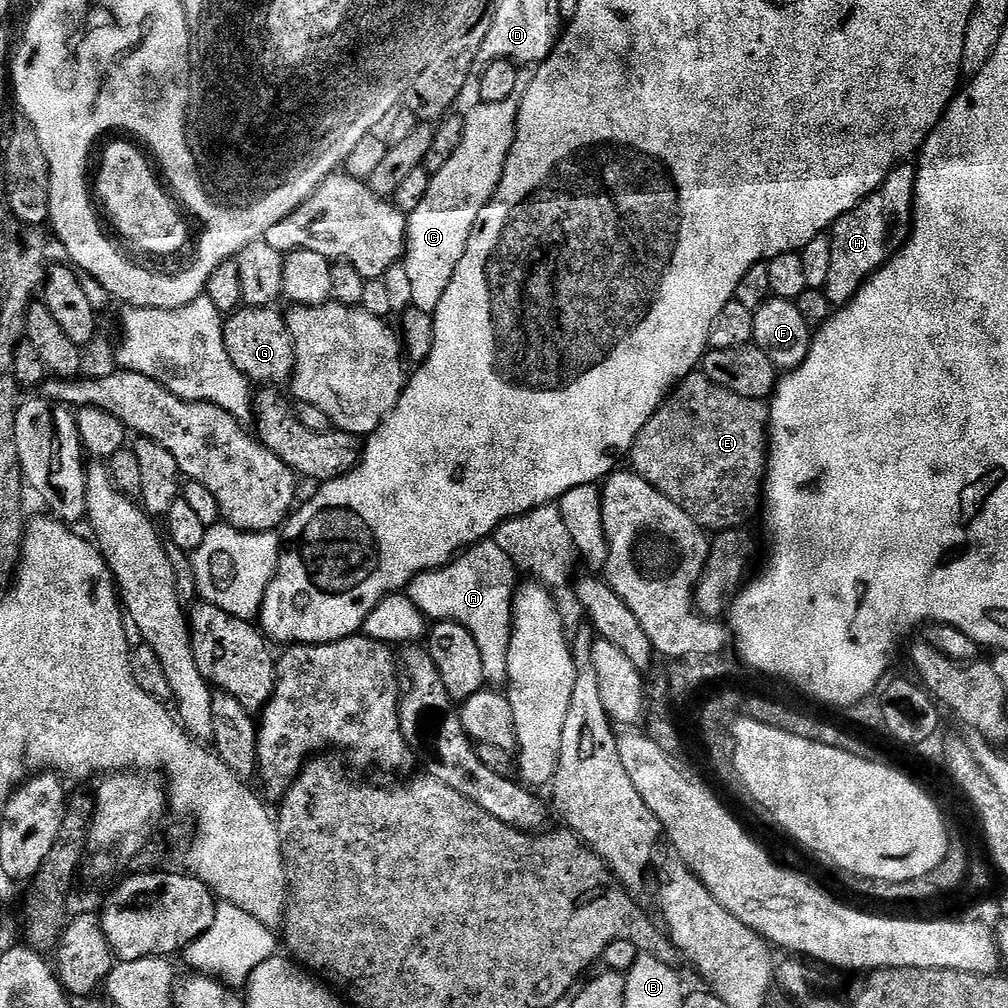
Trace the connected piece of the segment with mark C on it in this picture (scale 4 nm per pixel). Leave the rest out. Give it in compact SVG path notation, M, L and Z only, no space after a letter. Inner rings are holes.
M521 74L506 102L477 103L476 108L469 110L468 116L463 117L464 129L458 150L454 150L450 162L446 162L442 170L431 173L426 198L422 198L418 210L407 213L408 246L402 263L406 274L410 274L414 289L412 307L418 310L433 314L438 310L438 302L442 302L442 294L446 286L450 286L458 262L462 262L474 222L478 222L478 214L482 214L490 198L494 198L498 182L502 182L506 158L514 146L516 123L528 81L529 77Z

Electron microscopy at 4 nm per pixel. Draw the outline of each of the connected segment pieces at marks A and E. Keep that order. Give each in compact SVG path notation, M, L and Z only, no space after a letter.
M492 538L464 549L442 568L419 572L408 583L406 594L422 610L429 621L449 620L466 626L482 650L482 666L486 680L492 686L508 682L510 638L512 637L512 601L516 598L518 569L505 551Z
M703 370L692 372L681 380L675 388L672 389L667 400L661 404L658 411L650 418L650 422L646 422L646 426L642 426L642 430L638 434L638 438L632 443L630 459L632 459L631 467L637 476L641 476L646 482L650 482L650 486L654 486L666 498L670 498L670 502L674 502L682 510L686 510L686 514L690 514L690 518L694 518L694 522L699 528L707 530L709 533L726 532L729 530L740 530L745 527L744 523L751 518L757 511L762 508L762 497L764 494L764 481L768 475L768 413L769 405L762 400L754 398L742 398L742 394L734 394L734 390L726 390L726 386L718 386L718 382L711 380Z

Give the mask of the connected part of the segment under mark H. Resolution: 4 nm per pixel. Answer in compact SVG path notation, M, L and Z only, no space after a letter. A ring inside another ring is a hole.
M901 162L890 170L890 174L884 180L884 185L877 192L871 192L868 197L860 201L854 210L842 214L830 229L832 238L832 254L830 256L830 275L826 278L826 286L823 292L826 298L830 298L833 309L839 310L845 304L849 304L858 294L858 290L873 276L879 268L890 258L890 253L899 253L908 240L908 234L912 231L912 207L916 201L916 164Z

